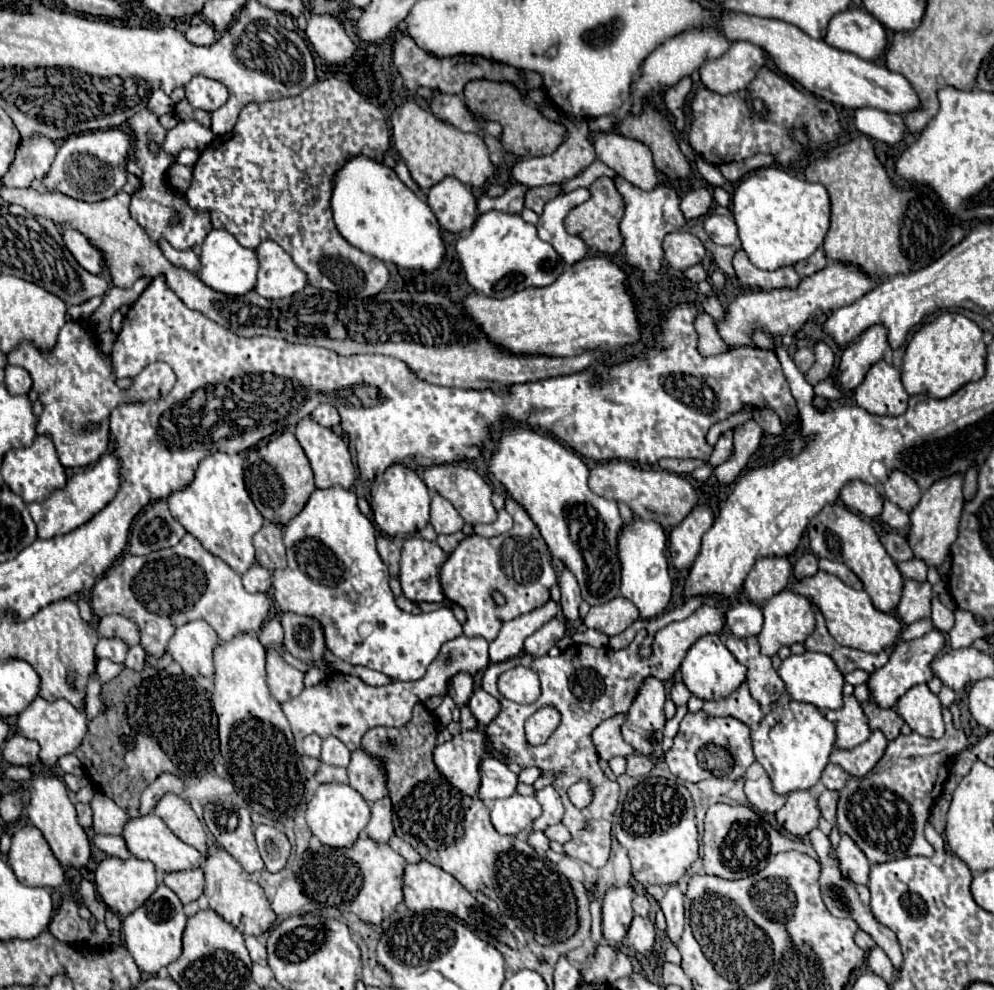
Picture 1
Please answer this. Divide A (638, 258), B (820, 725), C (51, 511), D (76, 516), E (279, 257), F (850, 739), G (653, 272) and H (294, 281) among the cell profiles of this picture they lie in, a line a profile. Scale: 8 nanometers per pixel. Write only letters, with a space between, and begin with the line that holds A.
A G
B
C D
E H
F

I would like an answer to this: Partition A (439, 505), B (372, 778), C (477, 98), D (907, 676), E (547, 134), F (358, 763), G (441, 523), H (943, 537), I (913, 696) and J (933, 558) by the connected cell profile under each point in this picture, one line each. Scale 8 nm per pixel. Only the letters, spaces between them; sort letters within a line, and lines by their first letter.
A G
B F
C E
D
H J
I

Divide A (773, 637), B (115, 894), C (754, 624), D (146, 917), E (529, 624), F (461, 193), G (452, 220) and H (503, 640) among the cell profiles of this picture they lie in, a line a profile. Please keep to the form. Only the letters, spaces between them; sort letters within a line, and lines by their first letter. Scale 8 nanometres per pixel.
A
B
C
D
E H
F G

